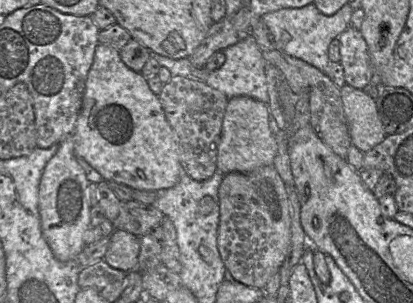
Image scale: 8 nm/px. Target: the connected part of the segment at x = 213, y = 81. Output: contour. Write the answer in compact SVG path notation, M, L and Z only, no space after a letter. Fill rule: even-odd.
M249 35L236 44L227 47L223 52L226 58L225 62L219 69L214 71L209 71L205 67L195 68L188 58L175 60L153 52L150 52L150 55L160 66L168 69L172 76L182 76L203 81L225 94L229 99L237 96L248 96L268 105L269 94L265 73L266 63L255 38Z

